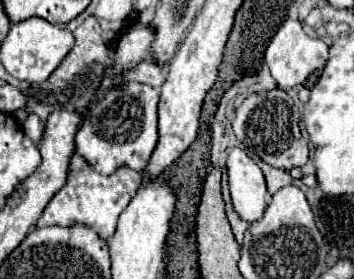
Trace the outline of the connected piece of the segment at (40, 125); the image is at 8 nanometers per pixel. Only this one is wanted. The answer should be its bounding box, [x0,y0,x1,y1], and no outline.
[24,114,44,144]

